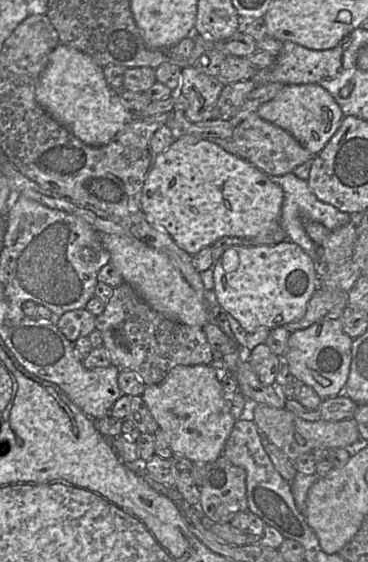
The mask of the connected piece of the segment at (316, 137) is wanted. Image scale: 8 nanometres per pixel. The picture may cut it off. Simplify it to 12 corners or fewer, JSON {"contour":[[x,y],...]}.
{"contour":[[318,84],[285,85],[257,110],[317,155],[344,117]]}

